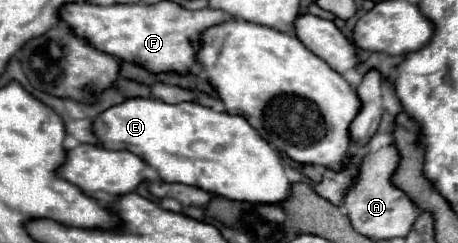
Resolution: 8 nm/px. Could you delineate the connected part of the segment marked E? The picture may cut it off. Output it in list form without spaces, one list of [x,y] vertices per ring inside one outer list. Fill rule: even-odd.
[[[126,99],[122,105],[110,107],[94,121],[94,133],[100,139],[102,147],[126,149],[142,157],[168,183],[194,185],[226,199],[268,205],[278,205],[278,201],[286,201],[286,193],[290,193],[292,181],[284,173],[280,151],[274,149],[274,145],[270,145],[264,137],[258,137],[258,131],[244,117],[238,115],[216,113],[214,109],[198,103],[168,105],[158,99]]]

